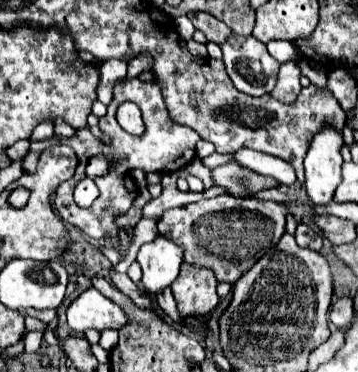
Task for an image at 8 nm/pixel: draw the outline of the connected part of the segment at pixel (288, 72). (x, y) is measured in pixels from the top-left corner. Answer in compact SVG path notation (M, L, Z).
M288 61L280 67L280 75L278 75L278 83L272 89L272 97L278 99L284 105L292 105L300 93L302 85L300 85L300 69L296 63Z

